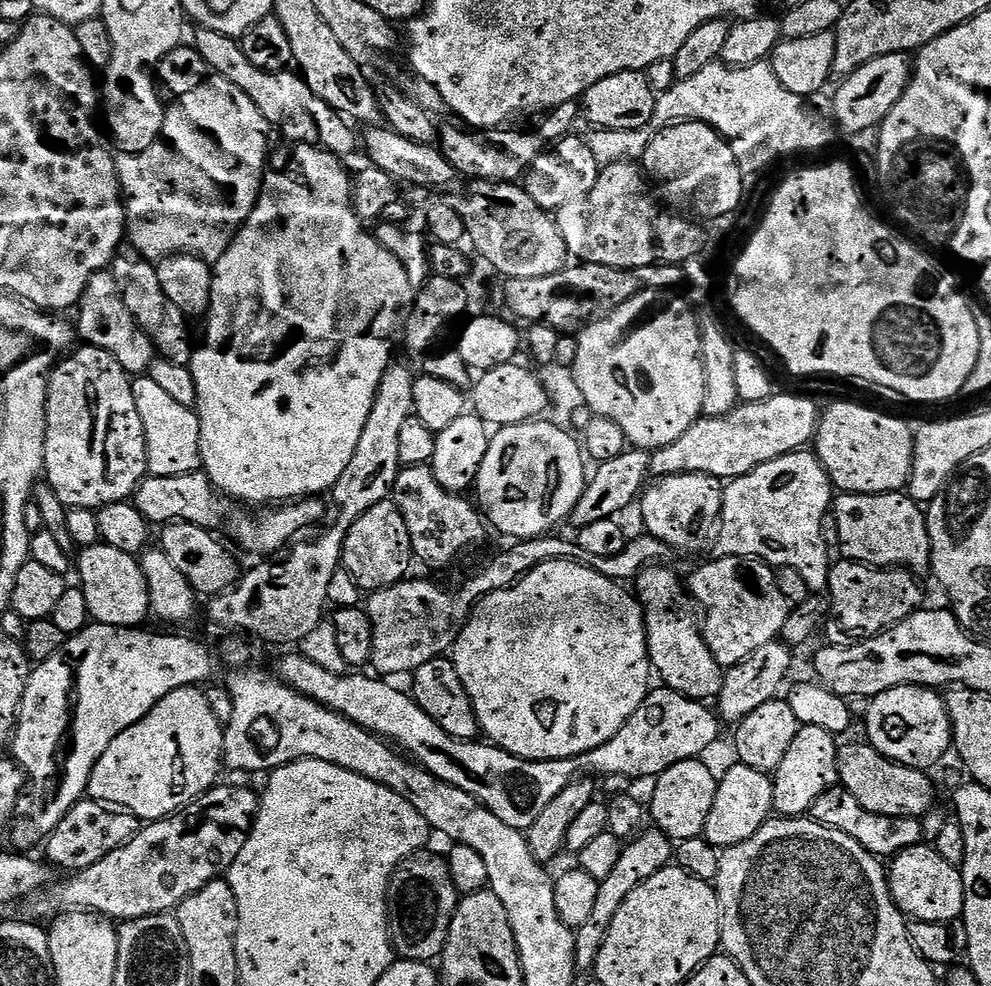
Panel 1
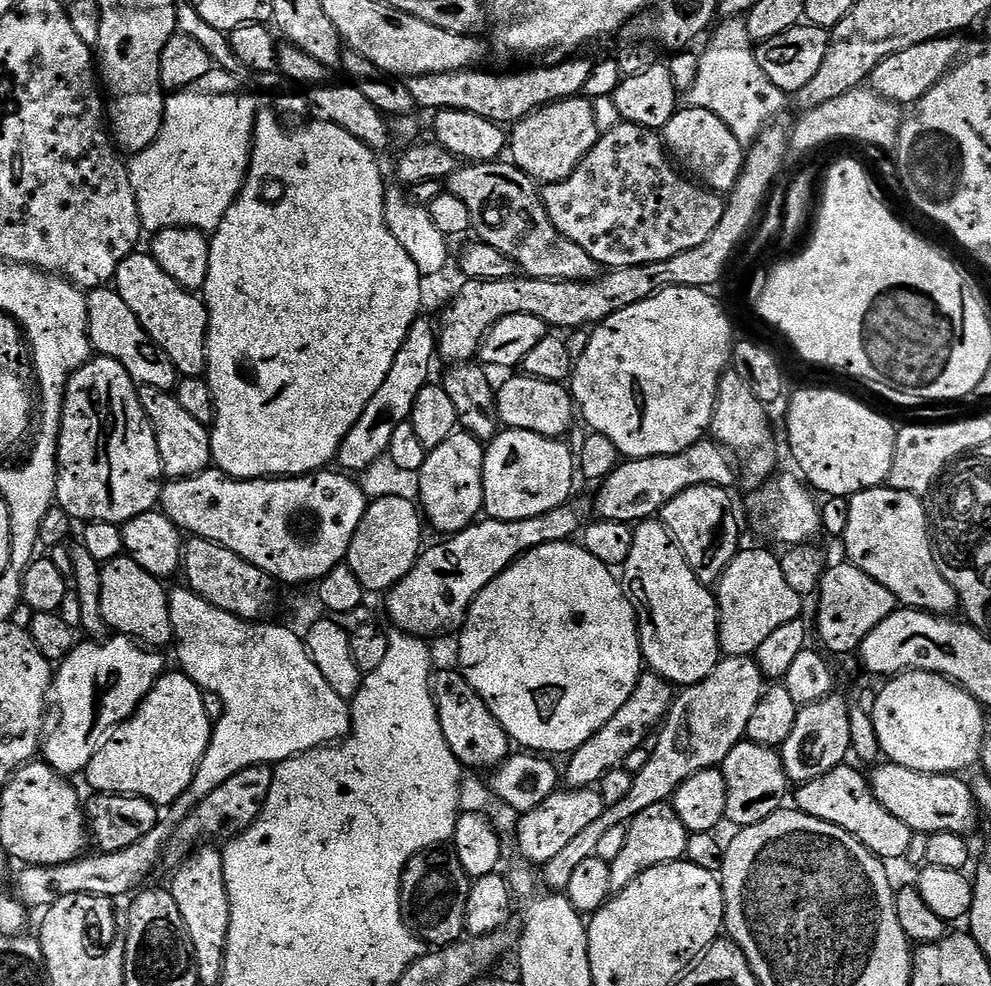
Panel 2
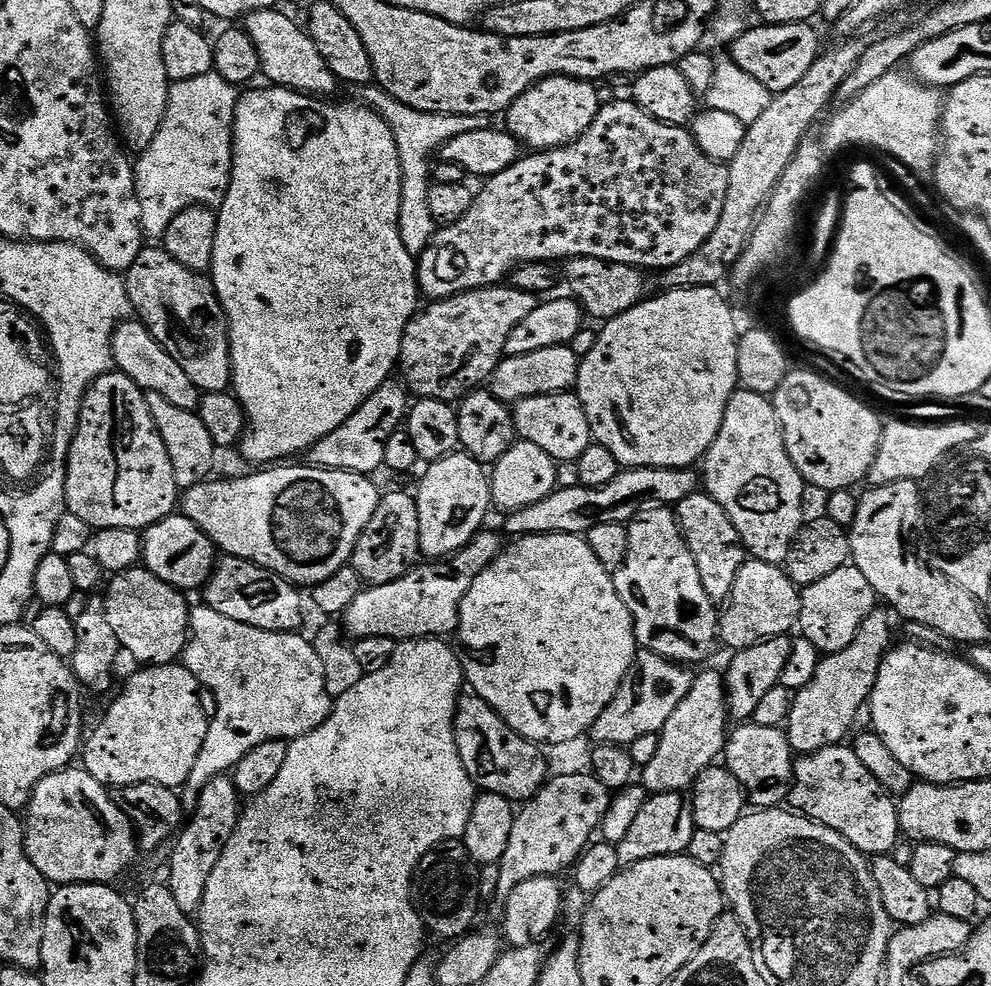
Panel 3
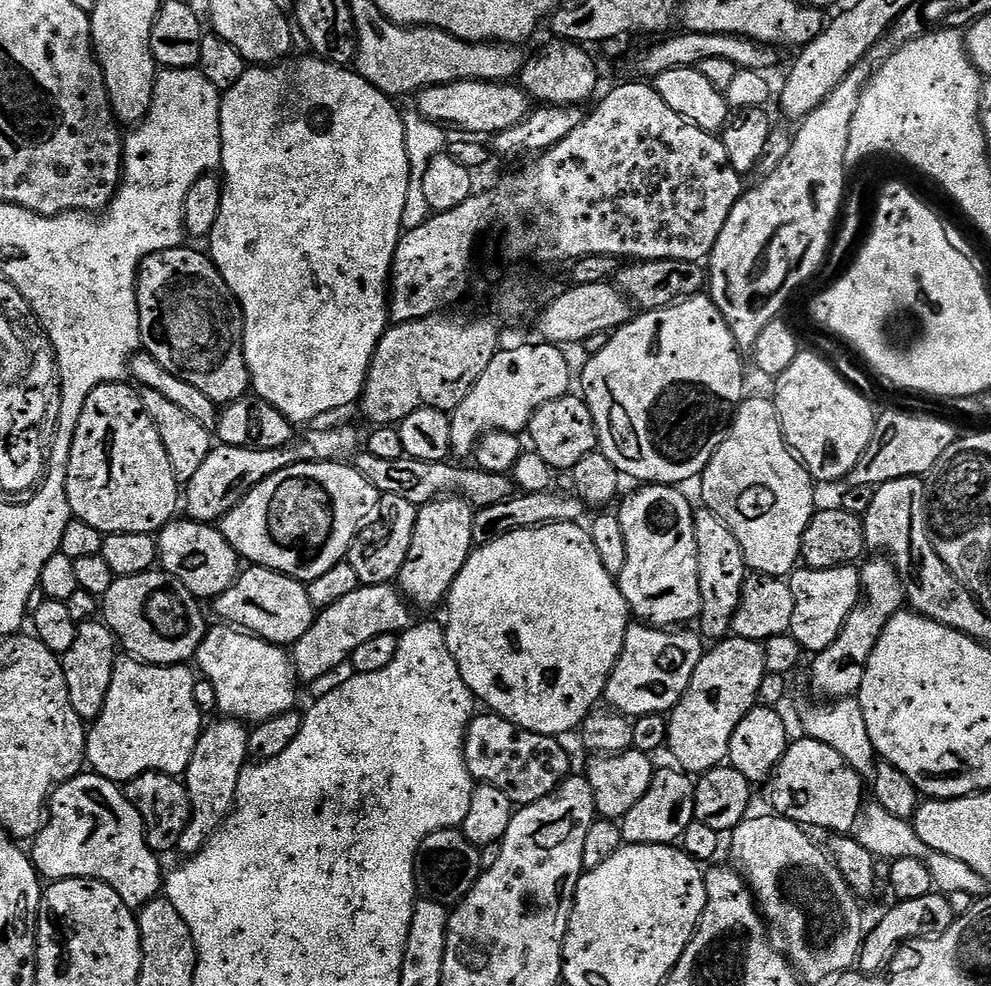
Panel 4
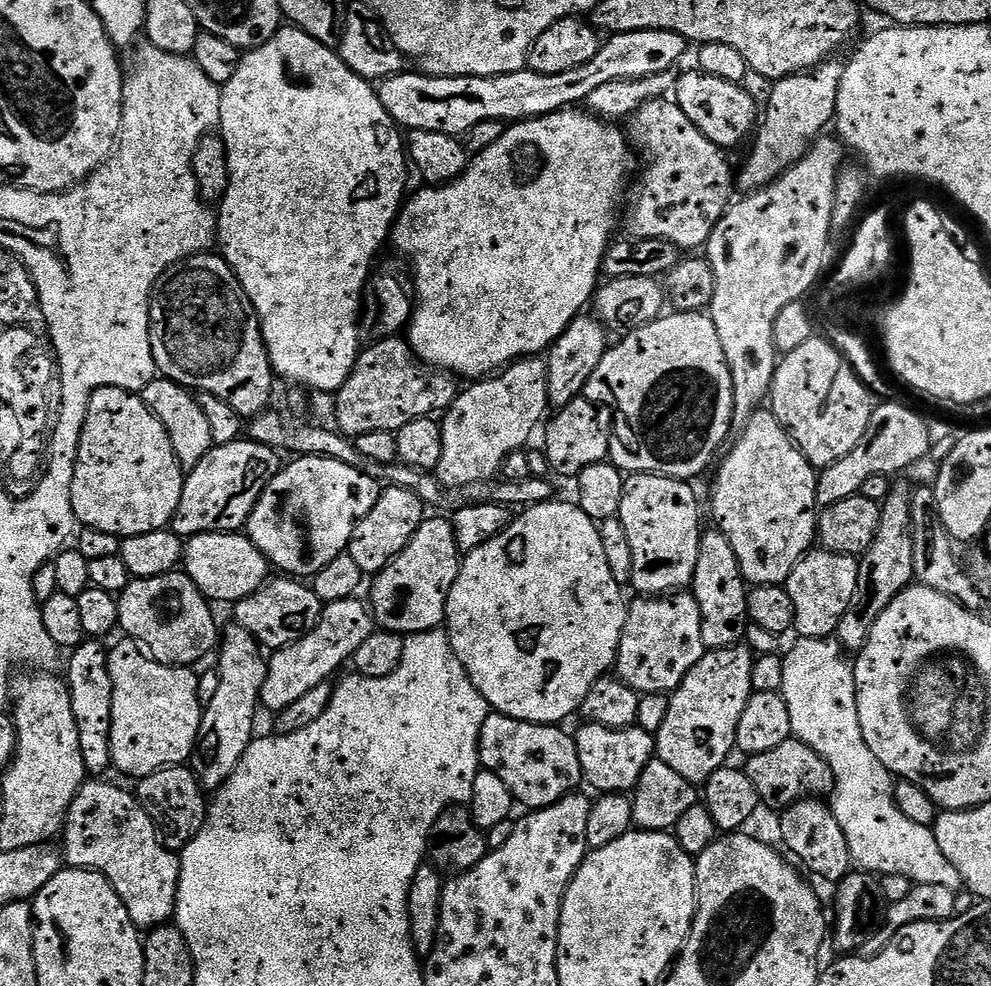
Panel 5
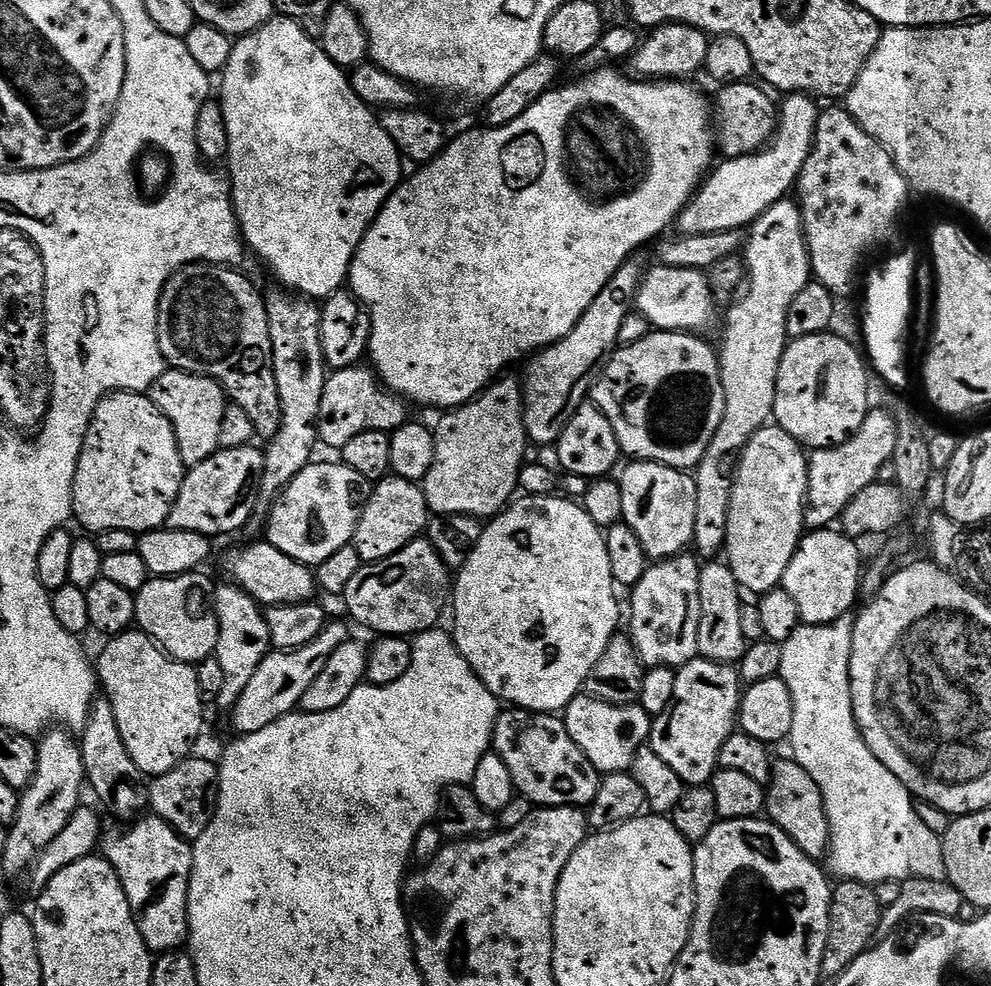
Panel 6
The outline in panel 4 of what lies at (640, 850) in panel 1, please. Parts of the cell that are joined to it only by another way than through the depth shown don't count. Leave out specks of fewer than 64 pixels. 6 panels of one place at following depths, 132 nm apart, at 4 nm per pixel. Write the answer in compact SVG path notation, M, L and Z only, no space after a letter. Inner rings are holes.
M657 767L652 774L650 790L619 821L624 844L671 844L680 842L686 828L696 818L696 780L679 767Z

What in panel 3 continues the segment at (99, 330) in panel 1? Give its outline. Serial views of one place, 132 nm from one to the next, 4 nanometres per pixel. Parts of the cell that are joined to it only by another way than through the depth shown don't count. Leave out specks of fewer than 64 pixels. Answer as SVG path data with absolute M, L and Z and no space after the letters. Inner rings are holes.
M125 319L117 324L116 333L112 336L113 365L123 376L130 378L137 386L144 389L145 393L162 394L166 402L171 402L181 410L197 411L202 395L200 388L194 386L194 382L190 382L186 370L182 370L182 366L178 366L178 362L174 362L174 358L170 358L170 354L161 348L147 326L141 324L139 319L131 319Z

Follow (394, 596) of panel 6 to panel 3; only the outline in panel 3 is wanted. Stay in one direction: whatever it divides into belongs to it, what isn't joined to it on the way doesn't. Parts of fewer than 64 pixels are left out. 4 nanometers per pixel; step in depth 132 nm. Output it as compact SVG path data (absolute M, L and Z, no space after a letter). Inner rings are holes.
M457 450L441 460L433 460L427 465L420 489L414 492L418 506L418 534L420 535L420 555L428 560L447 559L470 543L485 527L484 519L492 508L492 485L485 465L479 464L473 456Z

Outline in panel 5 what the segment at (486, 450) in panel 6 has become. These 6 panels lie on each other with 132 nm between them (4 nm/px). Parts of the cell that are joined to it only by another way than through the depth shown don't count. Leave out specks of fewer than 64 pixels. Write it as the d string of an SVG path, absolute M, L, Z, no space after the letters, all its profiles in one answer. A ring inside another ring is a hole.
M540 356L514 360L507 368L469 383L467 387L443 413L440 425L442 458L434 469L434 475L441 484L453 490L499 477L504 459L525 447L524 443L531 438L532 431L541 427L544 411L550 408L548 362Z

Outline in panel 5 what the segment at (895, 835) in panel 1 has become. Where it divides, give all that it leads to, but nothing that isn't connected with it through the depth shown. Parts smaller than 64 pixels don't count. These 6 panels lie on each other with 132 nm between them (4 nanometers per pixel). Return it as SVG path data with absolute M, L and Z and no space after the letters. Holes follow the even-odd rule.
M795 738L782 742L782 746L774 746L774 750L766 750L762 754L748 756L742 771L754 782L754 790L758 790L758 798L766 809L783 810L799 800L824 798L832 790L832 771L822 757Z

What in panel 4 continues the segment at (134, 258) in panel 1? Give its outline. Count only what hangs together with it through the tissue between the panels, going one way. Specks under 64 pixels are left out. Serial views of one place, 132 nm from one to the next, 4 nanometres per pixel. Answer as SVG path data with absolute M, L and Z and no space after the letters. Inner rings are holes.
M189 246L171 248L150 254L142 263L140 263L140 274L136 278L136 297L138 298L138 314L140 315L140 343L143 351L146 351L157 360L170 374L174 374L178 379L190 382L190 386L202 390L206 398L210 398L217 406L223 406L234 402L238 398L249 395L252 379L246 366L246 354L244 353L244 315L240 309L240 303L232 295L230 286L222 278L222 274L216 269L216 263L213 262L211 255L195 252Z

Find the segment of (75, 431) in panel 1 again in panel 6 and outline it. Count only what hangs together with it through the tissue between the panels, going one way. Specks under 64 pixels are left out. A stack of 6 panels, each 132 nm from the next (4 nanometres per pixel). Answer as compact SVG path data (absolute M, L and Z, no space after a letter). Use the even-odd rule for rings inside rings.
M114 392L104 397L99 406L94 410L92 421L88 427L88 433L84 439L82 446L82 454L78 458L78 466L76 467L76 477L74 478L74 486L72 487L72 514L84 528L89 528L89 533L99 534L106 530L126 530L127 532L135 532L143 534L145 532L154 532L158 528L165 527L168 522L168 515L174 506L174 502L180 493L180 487L184 481L186 469L180 451L178 450L178 442L174 430L170 426L170 422L158 410L158 406L154 406L154 402L147 396L138 392Z

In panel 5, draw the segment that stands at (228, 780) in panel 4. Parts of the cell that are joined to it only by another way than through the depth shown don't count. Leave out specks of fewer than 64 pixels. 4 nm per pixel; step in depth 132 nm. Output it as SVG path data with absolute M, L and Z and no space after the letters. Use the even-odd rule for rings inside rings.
M235 622L229 624L229 628L225 632L223 629L222 639L218 644L220 677L216 680L216 689L213 690L212 697L209 700L207 697L200 713L200 729L196 739L196 749L193 750L190 761L192 773L200 781L200 787L205 790L215 790L222 787L230 778L230 774L234 774L238 762L242 762L242 754L246 754L246 750L252 744L254 739L252 731L256 728L256 708L261 707L260 691L262 690L262 682L266 682L266 674L268 673L268 660L266 656L263 656L265 653L262 651L262 645L241 624Z

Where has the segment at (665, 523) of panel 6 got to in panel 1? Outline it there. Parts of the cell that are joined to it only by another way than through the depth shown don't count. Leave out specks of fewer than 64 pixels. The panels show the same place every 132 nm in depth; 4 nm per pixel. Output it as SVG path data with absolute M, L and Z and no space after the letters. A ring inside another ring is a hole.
M668 566L645 568L634 581L634 592L644 612L648 631L648 656L659 683L691 700L712 702L723 688L725 669L710 654L701 621L692 613L690 596Z

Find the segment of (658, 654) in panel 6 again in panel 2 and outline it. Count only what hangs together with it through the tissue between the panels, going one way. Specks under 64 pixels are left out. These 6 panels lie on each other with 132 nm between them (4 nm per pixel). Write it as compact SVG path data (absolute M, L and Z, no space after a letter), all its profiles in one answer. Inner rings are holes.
M648 670L641 675L634 694L630 694L630 702L618 710L618 714L594 738L590 738L578 751L567 757L568 769L563 769L562 780L569 789L592 788L599 785L600 780L610 770L621 767L630 750L645 747L648 735L655 733L661 727L662 721L668 715L674 699L673 685L667 680Z

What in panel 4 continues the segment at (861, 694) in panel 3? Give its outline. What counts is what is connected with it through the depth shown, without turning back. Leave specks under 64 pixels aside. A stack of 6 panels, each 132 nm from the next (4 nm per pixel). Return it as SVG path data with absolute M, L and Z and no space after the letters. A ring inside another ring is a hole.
M865 559L859 565L860 597L854 610L850 610L850 618L846 618L846 626L842 626L842 634L838 634L838 638L834 638L826 650L811 657L812 688L828 702L846 700L859 693L870 654L874 654L874 646L878 646L878 638L882 638L886 622L890 622L890 618L894 618L894 614L898 614L906 604L904 584L891 560L872 559L876 560Z

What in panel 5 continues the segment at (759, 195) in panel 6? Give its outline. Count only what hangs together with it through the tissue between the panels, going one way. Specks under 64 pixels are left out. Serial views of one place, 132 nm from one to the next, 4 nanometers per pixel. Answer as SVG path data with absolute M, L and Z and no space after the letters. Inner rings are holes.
M829 58L817 68L810 68L806 72L796 72L793 76L787 76L781 80L775 81L771 85L772 93L768 96L768 105L763 105L762 119L754 132L754 141L752 153L748 156L748 161L738 168L738 188L741 193L756 192L759 188L764 188L772 184L790 166L794 166L800 159L812 149L812 143L820 139L824 128L833 123L836 118L836 107L838 106L838 86L842 82L844 73L844 64L836 58Z

